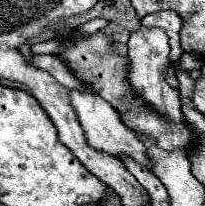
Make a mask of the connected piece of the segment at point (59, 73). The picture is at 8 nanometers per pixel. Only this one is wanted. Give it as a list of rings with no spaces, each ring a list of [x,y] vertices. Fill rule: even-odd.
[[[51,54],[31,56],[29,62],[31,62],[33,66],[37,66],[39,70],[49,72],[59,84],[63,84],[63,86],[69,88],[69,90],[81,90],[81,88],[83,88],[83,84],[75,78],[75,74],[69,70],[69,66],[67,66],[61,58],[57,58],[57,56],[51,56]]]

